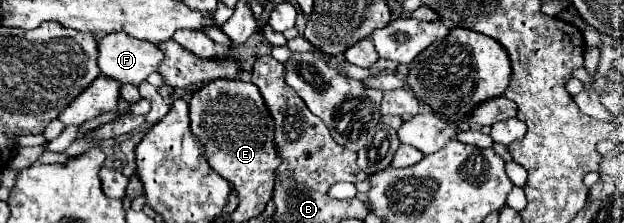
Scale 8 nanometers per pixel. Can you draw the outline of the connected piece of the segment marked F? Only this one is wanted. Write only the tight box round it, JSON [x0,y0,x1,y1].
[98,33,164,85]

